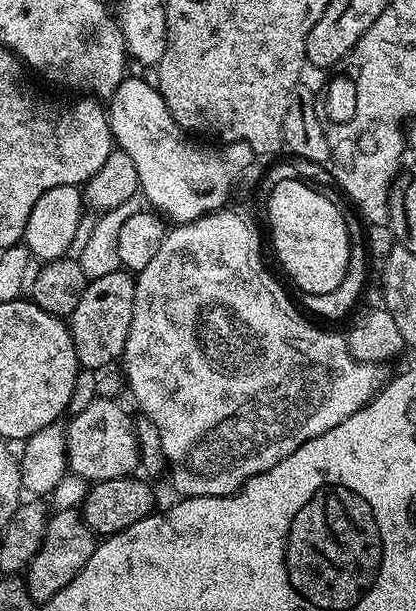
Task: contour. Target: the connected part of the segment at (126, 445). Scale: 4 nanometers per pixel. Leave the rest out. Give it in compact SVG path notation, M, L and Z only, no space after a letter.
M95 396L94 401L88 403L88 407L84 407L84 411L73 414L69 418L70 425L65 426L66 463L69 472L82 477L87 483L128 477L138 469L138 444L134 434L134 422L131 414L126 414L118 405L120 404L117 400Z

